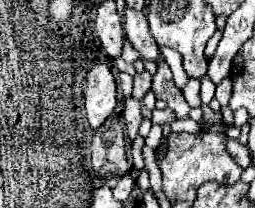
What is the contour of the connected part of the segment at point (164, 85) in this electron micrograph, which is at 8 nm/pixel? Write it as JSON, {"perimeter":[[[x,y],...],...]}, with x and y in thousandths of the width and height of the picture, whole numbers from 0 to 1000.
{"perimeter":[[[655,298],[616,308],[616,356],[600,365],[600,442],[616,471],[655,490],[655,510],[694,548],[694,577],[741,567],[749,519],[725,490],[718,442],[686,413],[678,365],[671,365],[671,327],[655,317]]]}

